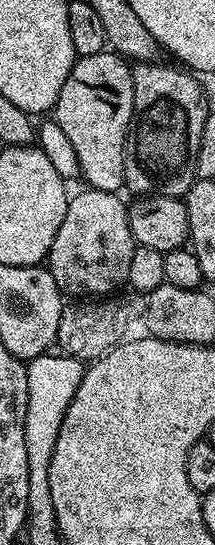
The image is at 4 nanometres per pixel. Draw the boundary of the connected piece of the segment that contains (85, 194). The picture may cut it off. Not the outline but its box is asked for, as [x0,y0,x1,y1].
[47,188,135,296]

